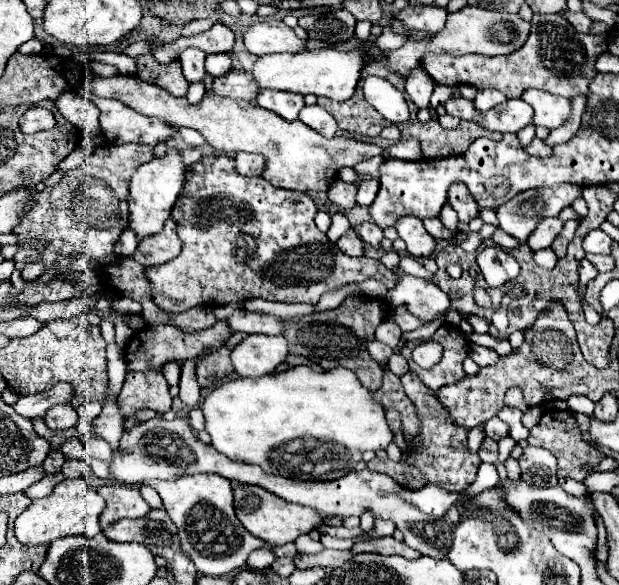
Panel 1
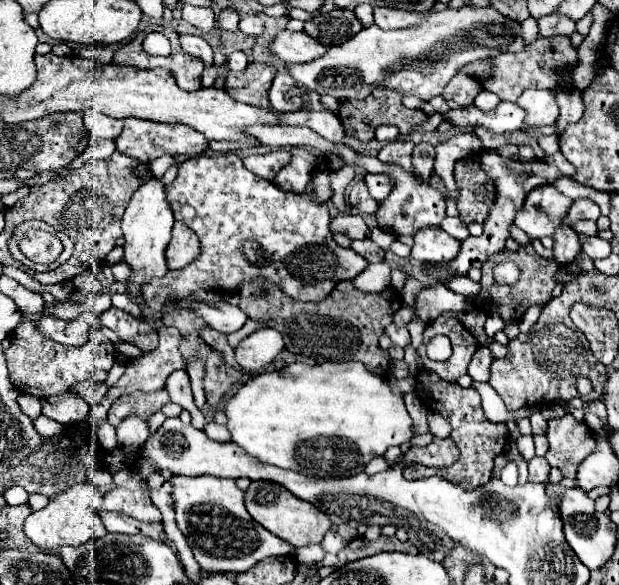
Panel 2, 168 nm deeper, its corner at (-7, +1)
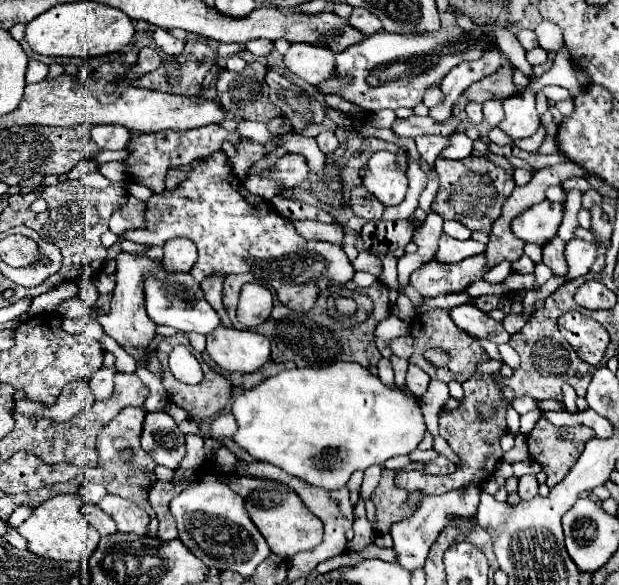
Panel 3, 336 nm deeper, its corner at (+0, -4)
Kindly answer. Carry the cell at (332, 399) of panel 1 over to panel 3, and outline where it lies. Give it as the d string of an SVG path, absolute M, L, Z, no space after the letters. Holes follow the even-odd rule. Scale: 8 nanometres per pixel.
M336 362L334 366L324 366L324 368L292 368L292 370L284 370L284 372L276 374L276 376L270 376L264 382L260 382L258 386L238 394L232 400L232 414L234 414L236 422L238 422L238 430L234 434L234 442L240 444L244 450L248 450L252 458L270 462L270 464L286 470L288 474L292 474L292 476L296 476L300 480L306 480L312 486L326 488L326 490L338 490L338 488L346 486L346 482L350 480L352 472L356 472L356 470L366 470L372 464L384 464L392 456L408 454L410 450L414 450L420 444L422 434L426 430L426 424L424 424L424 418L422 418L422 412L420 412L420 406L418 406L416 398L406 396L400 388L384 386L378 376L372 376L366 368L362 368L360 364L352 364L352 362Z

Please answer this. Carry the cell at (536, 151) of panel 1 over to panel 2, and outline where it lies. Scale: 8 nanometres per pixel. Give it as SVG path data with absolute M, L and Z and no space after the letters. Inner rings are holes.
M555 153L555 155L549 155L547 157L547 163L551 163L551 165L555 165L563 175L575 175L575 167L561 155L561 153Z

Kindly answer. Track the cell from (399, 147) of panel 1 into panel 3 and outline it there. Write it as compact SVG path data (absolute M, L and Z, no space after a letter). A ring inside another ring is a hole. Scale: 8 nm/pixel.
M386 150L372 154L362 176L362 184L384 206L400 204L408 190L408 178L398 164L398 154Z

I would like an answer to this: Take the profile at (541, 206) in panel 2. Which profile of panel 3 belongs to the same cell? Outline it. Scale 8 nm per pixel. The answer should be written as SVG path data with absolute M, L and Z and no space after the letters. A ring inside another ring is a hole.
M544 200L518 214L512 220L512 232L524 242L544 246L548 240L556 236L556 230L562 222L562 212L562 204Z

